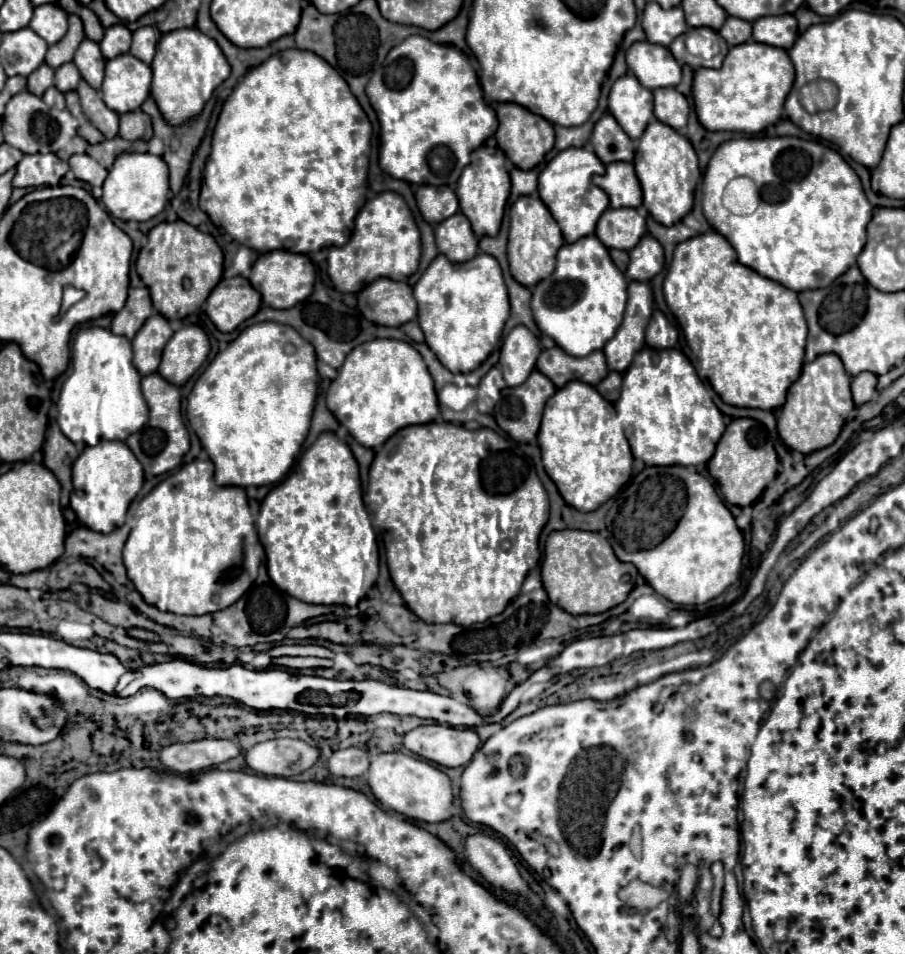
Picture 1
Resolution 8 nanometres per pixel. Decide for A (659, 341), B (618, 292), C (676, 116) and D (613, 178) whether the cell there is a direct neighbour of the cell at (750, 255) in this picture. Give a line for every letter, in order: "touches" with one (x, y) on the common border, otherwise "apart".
A: apart
B: apart
C: apart
D: apart

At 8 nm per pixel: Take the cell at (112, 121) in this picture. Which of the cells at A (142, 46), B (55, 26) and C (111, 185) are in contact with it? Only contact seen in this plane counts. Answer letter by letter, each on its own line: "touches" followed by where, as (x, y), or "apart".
A: apart
B: apart
C: apart

